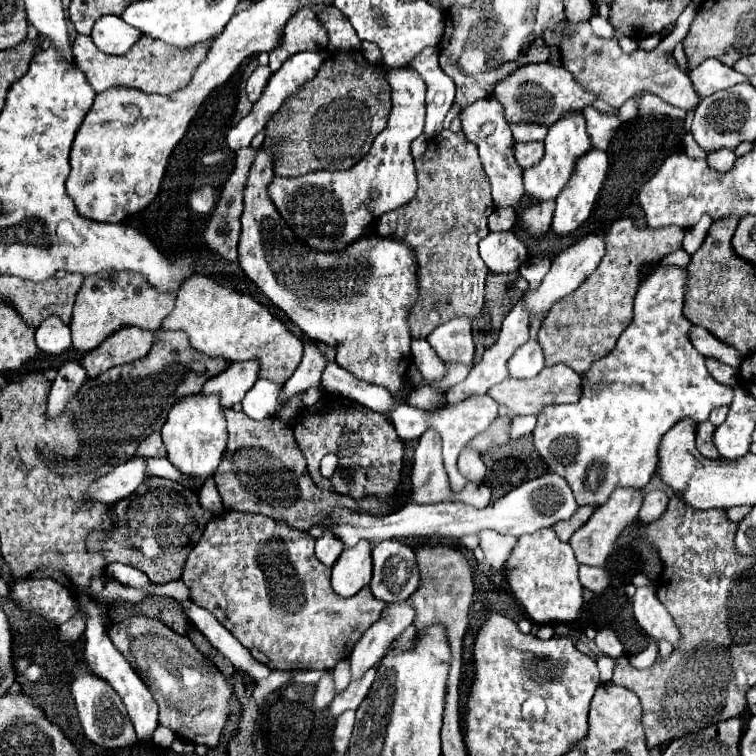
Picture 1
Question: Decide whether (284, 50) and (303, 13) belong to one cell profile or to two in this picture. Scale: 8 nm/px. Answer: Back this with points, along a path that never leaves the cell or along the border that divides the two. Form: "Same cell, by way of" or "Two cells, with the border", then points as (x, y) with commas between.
Same cell, by way of (284, 49)

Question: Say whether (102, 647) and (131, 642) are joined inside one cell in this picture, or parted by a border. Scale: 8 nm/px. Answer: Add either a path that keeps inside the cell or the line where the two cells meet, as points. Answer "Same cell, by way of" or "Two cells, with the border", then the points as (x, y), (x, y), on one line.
Two cells, with the border (108, 628), (107, 633), (110, 640), (112, 640), (112, 644), (124, 655), (124, 658), (132, 665), (132, 668), (138, 673), (142, 681)

